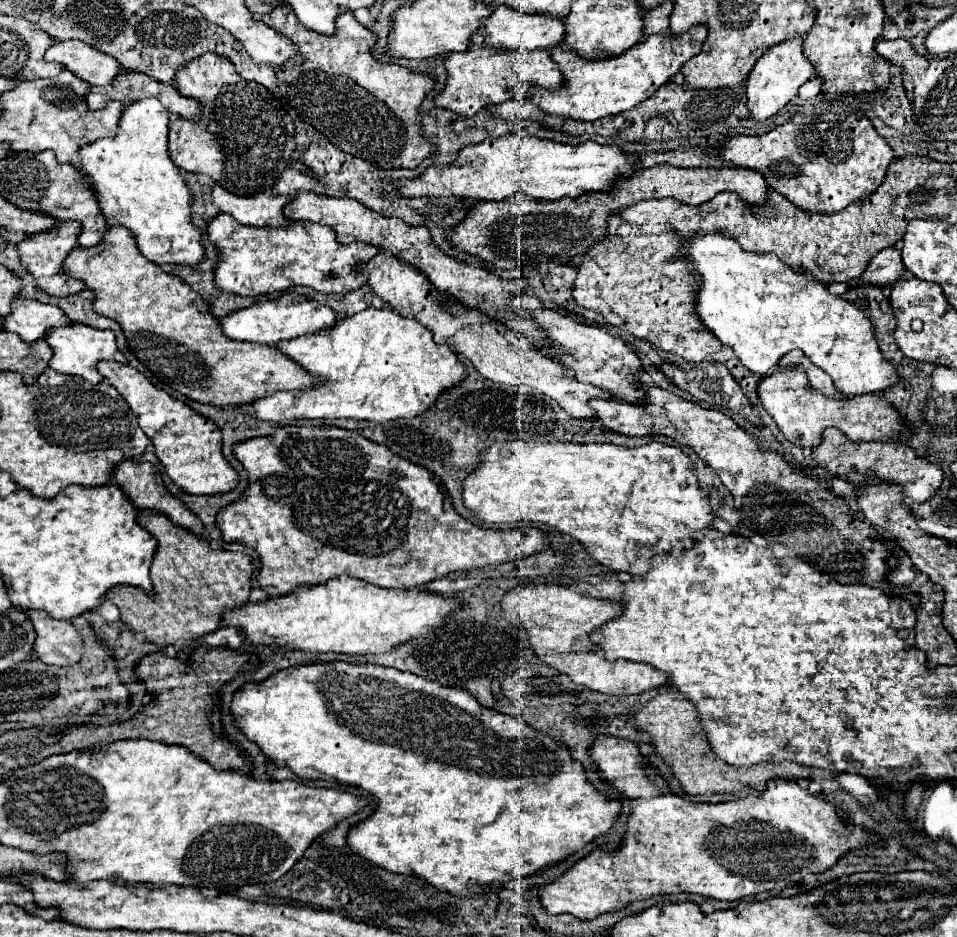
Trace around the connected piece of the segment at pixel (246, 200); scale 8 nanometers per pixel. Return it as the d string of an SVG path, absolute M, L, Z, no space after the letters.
M215 185L211 199L213 205L217 205L223 213L233 215L243 225L255 225L255 227L293 225L293 221L283 215L283 209L291 201L291 197L265 197L265 195L239 197Z

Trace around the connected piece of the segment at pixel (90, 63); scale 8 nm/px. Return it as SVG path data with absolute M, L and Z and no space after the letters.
M55 41L55 45L45 53L45 59L65 65L69 71L91 85L109 85L115 75L123 71L117 59L81 41Z

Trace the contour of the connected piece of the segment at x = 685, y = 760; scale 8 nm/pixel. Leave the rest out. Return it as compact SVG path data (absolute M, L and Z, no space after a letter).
M665 691L659 693L655 699L647 703L643 711L635 715L635 723L643 733L649 733L653 737L653 747L659 751L659 755L671 765L675 771L675 777L681 781L683 789L689 795L715 795L715 793L729 793L729 795L761 795L765 791L765 783L769 779L787 779L787 781L809 781L811 769L805 765L797 765L791 761L785 763L759 763L753 767L733 767L719 759L713 749L709 747L707 735L701 729L701 723L697 719L697 709L685 695L679 691Z

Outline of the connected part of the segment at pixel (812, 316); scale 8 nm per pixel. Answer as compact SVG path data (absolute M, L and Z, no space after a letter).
M721 233L693 237L691 241L683 243L681 251L703 279L697 297L697 313L701 321L723 345L729 345L735 351L737 359L749 371L765 375L777 365L783 353L801 349L813 361L813 365L823 369L833 379L835 387L845 395L883 393L901 381L895 367L881 355L871 319L853 301L829 293L829 289L815 281L807 271L795 271L773 253L759 255L743 251L735 239L729 239Z

